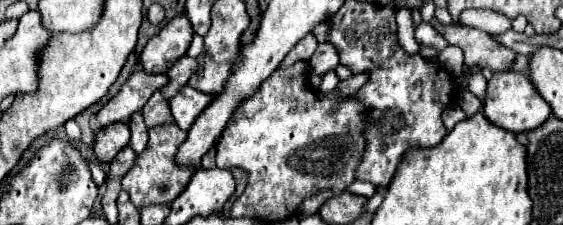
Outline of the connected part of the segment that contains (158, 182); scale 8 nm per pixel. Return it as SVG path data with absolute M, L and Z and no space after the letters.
M174 123L158 125L158 127L150 129L150 139L148 139L144 153L140 153L136 157L132 171L128 171L122 179L124 191L130 193L130 201L138 209L148 207L148 205L170 205L184 191L184 187L188 187L188 183L194 175L194 169L188 165L180 167L176 163L176 153L180 149L180 145L186 141L186 137L188 137L188 133L182 131Z

